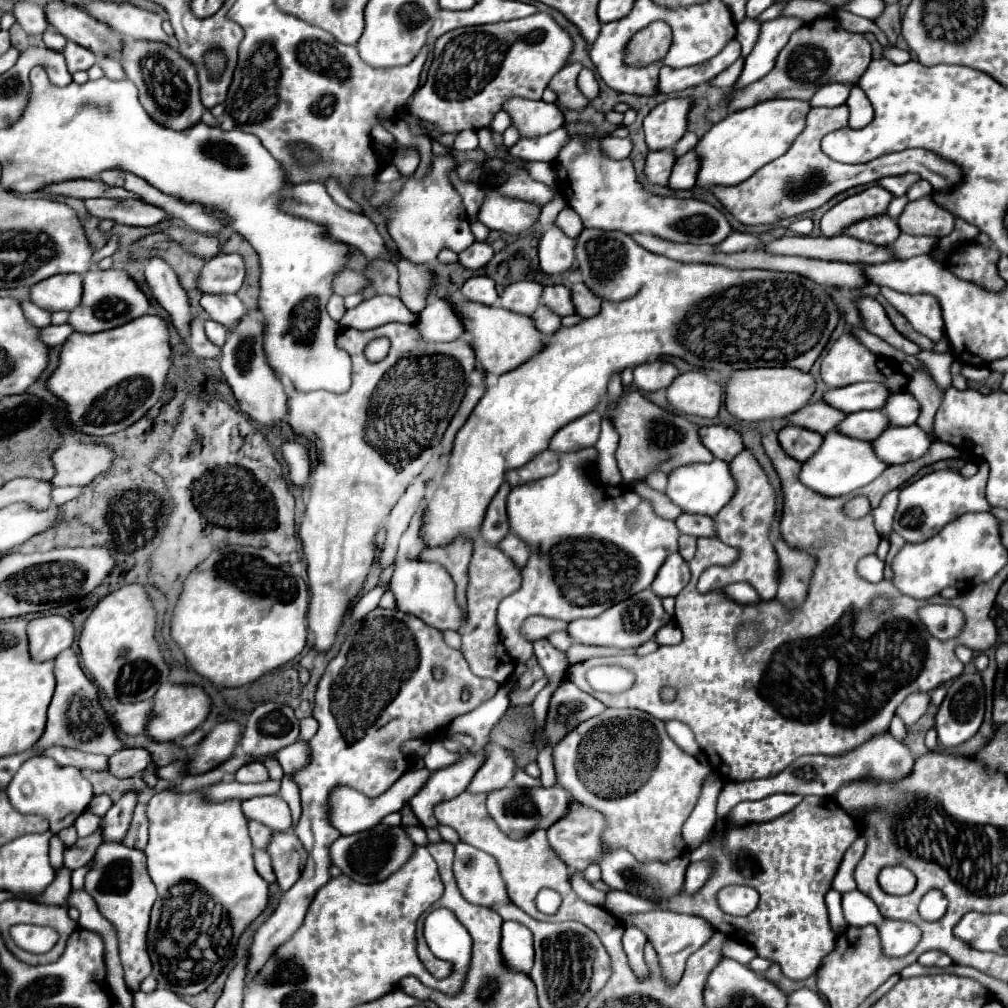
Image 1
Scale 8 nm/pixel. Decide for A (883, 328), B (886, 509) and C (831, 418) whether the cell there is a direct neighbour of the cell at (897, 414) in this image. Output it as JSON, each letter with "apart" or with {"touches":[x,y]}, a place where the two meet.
{"A":"apart","B":"apart","C":"apart"}

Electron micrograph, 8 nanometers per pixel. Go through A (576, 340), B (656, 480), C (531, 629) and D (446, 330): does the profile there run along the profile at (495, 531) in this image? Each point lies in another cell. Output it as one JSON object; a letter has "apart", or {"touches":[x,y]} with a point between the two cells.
{"A":{"touches":[489,503]},"B":"apart","C":"apart","D":"apart"}

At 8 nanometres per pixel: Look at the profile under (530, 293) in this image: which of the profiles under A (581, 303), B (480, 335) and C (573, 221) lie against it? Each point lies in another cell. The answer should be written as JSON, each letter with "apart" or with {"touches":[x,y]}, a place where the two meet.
{"A":"apart","B":{"touches":[512,310]},"C":"apart"}

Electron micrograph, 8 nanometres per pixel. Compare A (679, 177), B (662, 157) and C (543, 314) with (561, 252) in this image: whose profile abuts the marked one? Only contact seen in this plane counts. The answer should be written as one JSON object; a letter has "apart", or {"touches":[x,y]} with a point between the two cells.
{"A":"apart","B":"apart","C":"apart"}

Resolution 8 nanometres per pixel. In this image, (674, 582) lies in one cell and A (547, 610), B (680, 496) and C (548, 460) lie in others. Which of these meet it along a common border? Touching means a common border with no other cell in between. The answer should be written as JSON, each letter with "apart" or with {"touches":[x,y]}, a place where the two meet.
{"A":{"touches":[660,566]},"B":"apart","C":"apart"}

